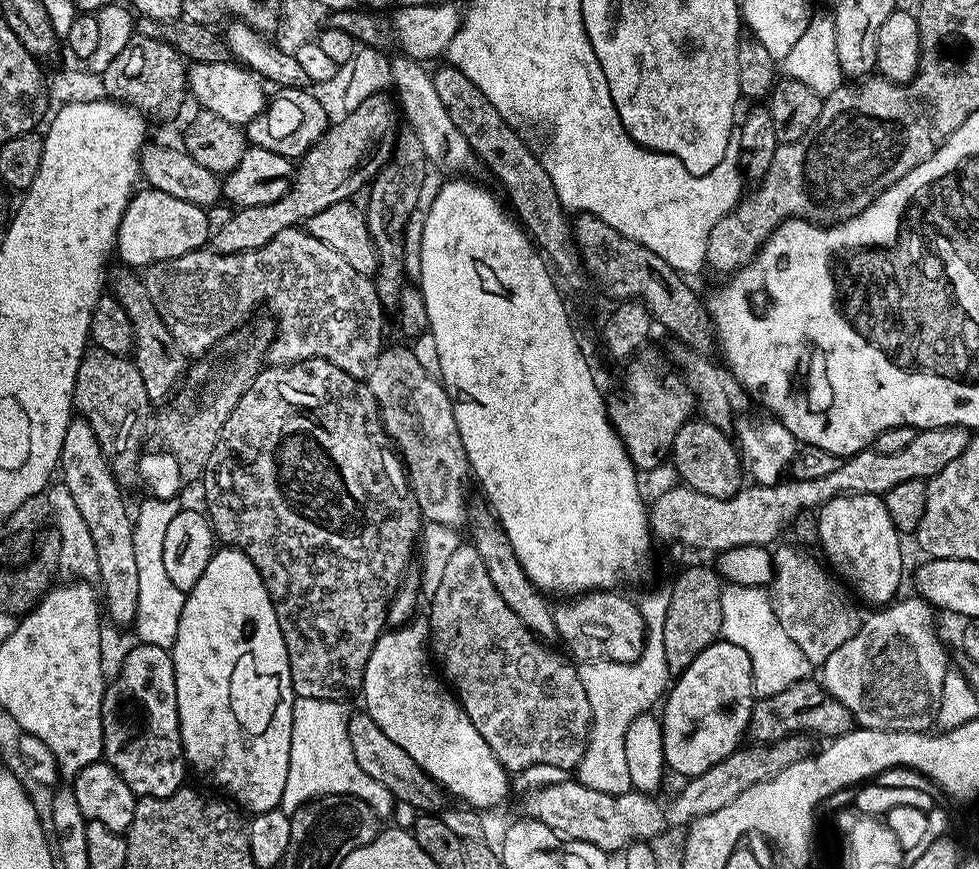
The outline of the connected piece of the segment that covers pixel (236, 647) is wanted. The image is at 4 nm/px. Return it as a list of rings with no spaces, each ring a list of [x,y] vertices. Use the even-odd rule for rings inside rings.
[[[220,546],[213,551],[210,562],[206,562],[206,570],[202,570],[202,578],[188,591],[182,606],[182,618],[178,622],[178,634],[172,653],[172,665],[176,671],[176,701],[178,702],[178,718],[180,719],[180,741],[184,747],[184,759],[187,767],[192,768],[204,780],[209,780],[216,788],[225,792],[225,797],[231,798],[245,813],[255,814],[269,812],[280,807],[282,790],[286,790],[286,774],[290,774],[290,738],[294,722],[294,702],[298,699],[292,689],[290,678],[290,662],[286,654],[286,642],[282,638],[282,630],[278,626],[278,618],[274,614],[274,604],[254,562],[246,558],[244,552],[236,548]]]

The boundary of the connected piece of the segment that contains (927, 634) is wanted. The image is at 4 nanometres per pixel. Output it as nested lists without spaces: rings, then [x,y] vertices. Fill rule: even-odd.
[[[913,598],[889,603],[881,607],[862,630],[856,631],[846,642],[836,645],[834,654],[824,657],[822,687],[846,710],[850,710],[853,721],[866,728],[877,728],[887,732],[928,732],[931,724],[937,723],[942,702],[943,680],[950,671],[948,652],[936,633],[934,609],[926,600]]]

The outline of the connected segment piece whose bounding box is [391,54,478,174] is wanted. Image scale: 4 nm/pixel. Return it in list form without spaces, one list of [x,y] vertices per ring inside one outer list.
[[[403,54],[391,57],[392,88],[398,101],[399,111],[408,119],[407,127],[422,141],[422,150],[426,150],[426,158],[433,169],[441,168],[444,174],[472,174],[478,168],[478,161],[470,142],[462,138],[462,130],[454,126],[446,106],[442,106],[438,98],[438,90],[434,90],[432,72],[421,61],[411,60]]]

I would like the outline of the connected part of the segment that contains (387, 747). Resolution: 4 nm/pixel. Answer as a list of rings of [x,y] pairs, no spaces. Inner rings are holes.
[[[353,711],[348,718],[350,750],[354,750],[358,766],[362,766],[362,770],[366,770],[366,774],[370,774],[374,782],[382,782],[382,786],[386,786],[386,790],[390,790],[390,794],[396,797],[397,801],[409,803],[424,814],[439,813],[441,811],[439,808],[446,799],[444,789],[434,778],[430,778],[430,774],[426,774],[418,767],[414,758],[410,758],[410,754],[406,754],[406,750],[402,750],[398,742],[390,742],[390,738],[382,734],[378,722],[374,722],[374,718],[370,718],[367,711],[359,711],[356,713]]]

